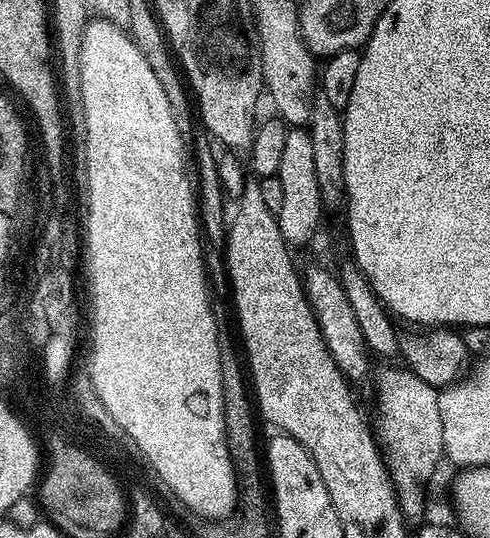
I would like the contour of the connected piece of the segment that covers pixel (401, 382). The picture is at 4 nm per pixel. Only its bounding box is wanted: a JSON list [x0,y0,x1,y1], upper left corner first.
[373,369,444,518]

